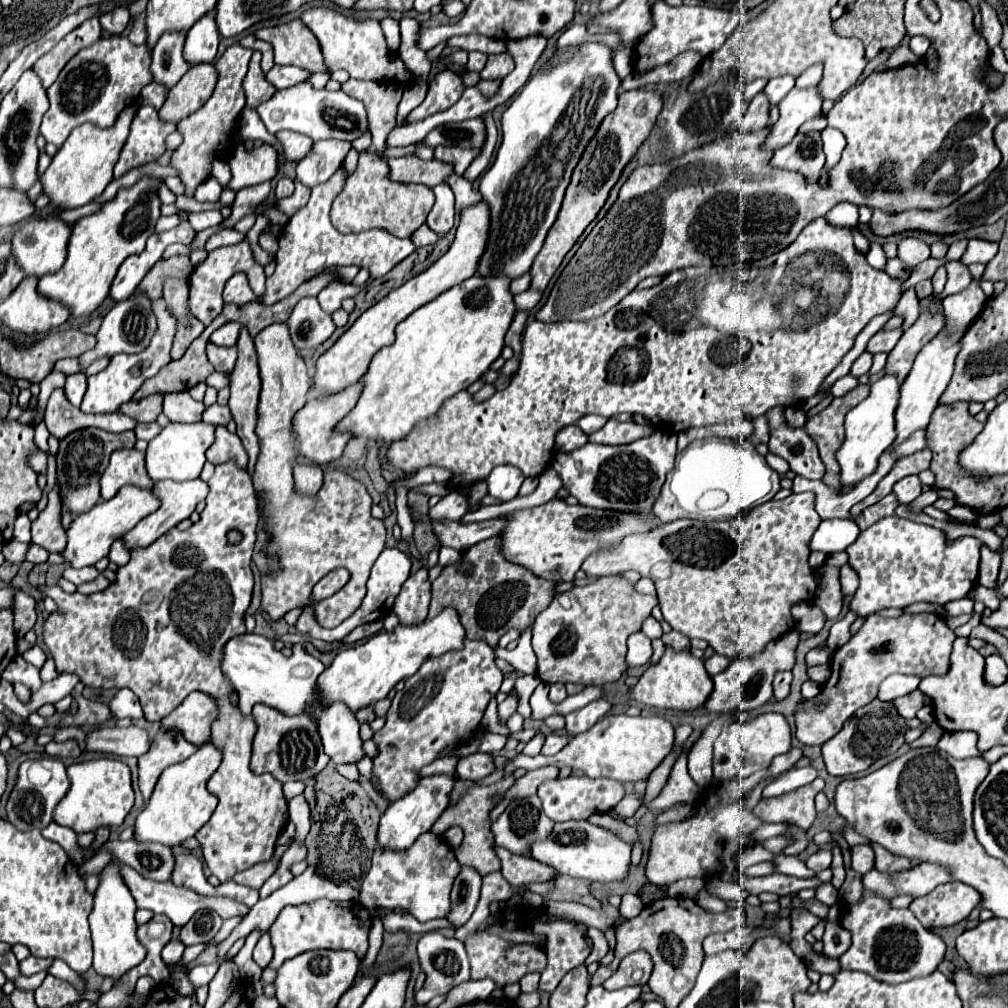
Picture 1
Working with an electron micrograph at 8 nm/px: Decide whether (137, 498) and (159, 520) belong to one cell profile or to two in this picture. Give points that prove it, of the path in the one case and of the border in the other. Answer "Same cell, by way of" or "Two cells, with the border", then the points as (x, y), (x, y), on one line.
Two cells, with the border (123, 539), (126, 533), (129, 533), (136, 527), (144, 517), (151, 515), (160, 508), (160, 498), (154, 493), (153, 488)

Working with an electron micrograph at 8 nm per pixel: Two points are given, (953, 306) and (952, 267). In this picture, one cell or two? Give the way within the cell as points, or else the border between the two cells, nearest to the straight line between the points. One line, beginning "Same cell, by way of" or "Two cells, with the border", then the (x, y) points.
Two cells, with the border (943, 301), (950, 295), (956, 295), (956, 293), (964, 291), (972, 283), (972, 275), (970, 275), (968, 267)

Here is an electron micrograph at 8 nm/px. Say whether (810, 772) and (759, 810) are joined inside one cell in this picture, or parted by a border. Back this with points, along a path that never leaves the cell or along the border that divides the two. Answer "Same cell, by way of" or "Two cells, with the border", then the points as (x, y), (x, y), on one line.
Two cells, with the border (762, 799), (784, 796), (813, 783), (819, 777)

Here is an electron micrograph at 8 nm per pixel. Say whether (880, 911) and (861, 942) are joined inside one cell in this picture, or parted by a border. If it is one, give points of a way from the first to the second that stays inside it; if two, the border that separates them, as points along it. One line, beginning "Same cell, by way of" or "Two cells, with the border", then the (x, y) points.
Same cell, by way of (871, 928)

